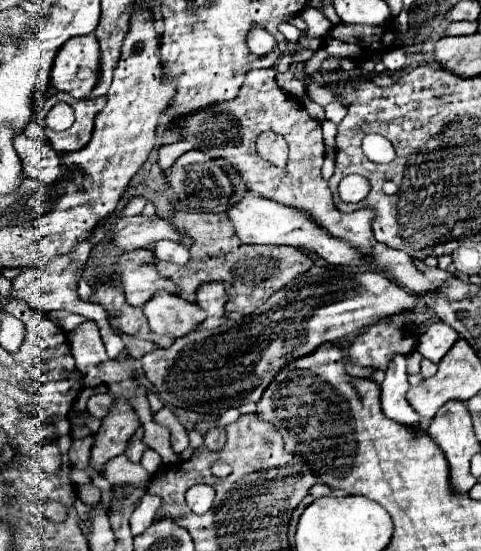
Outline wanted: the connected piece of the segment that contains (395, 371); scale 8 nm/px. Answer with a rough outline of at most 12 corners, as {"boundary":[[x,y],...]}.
{"boundary":[[405,355],[391,357],[381,383],[383,413],[419,427],[421,417],[405,399]]}

